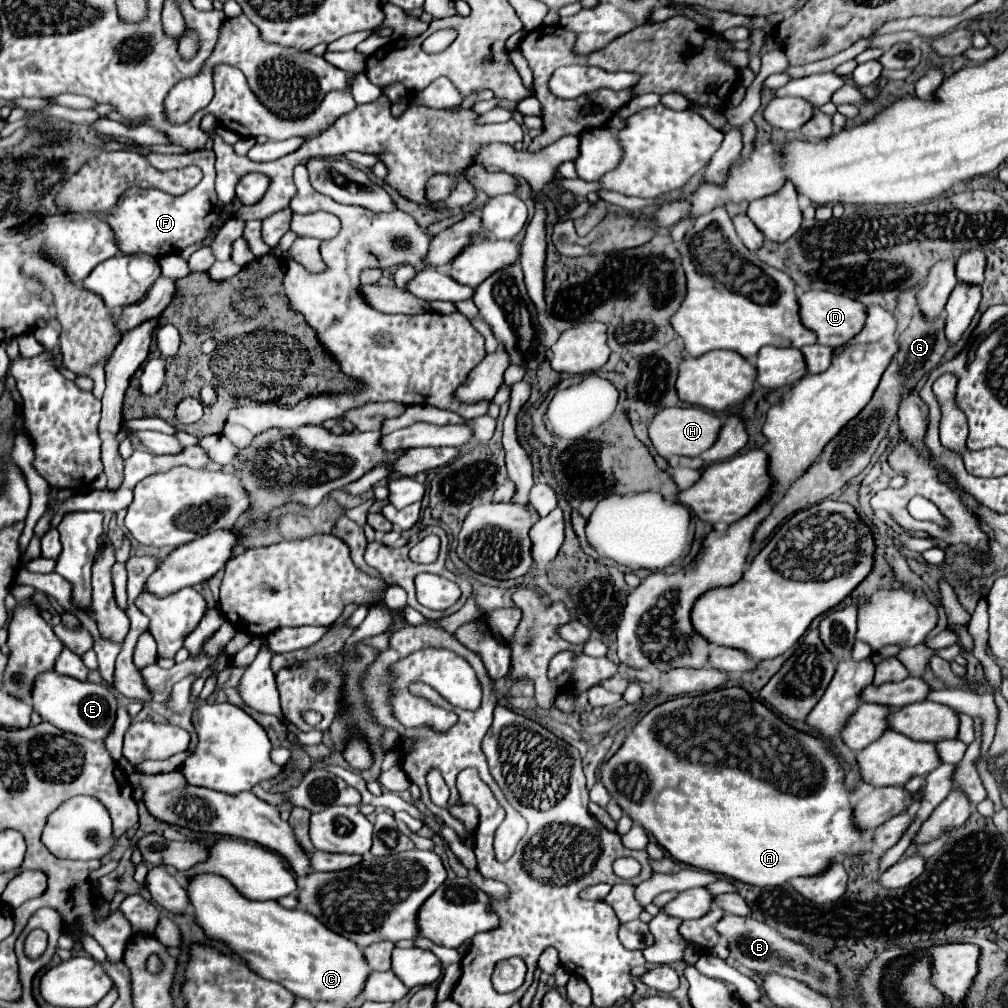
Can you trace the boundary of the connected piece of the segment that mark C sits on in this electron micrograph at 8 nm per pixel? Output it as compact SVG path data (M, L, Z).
M197 874L189 878L187 894L193 906L193 920L209 940L227 944L257 976L285 986L297 998L347 1004L363 990L371 972L363 950L355 942L331 932L309 912L299 908L287 910L275 900L247 900L219 874Z

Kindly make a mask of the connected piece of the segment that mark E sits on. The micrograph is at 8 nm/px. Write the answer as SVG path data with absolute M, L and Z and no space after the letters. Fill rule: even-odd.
M53 670L43 672L43 676L35 680L35 688L31 690L31 704L45 722L89 740L103 740L111 732L117 710L117 700L111 688L105 684L81 682L71 676L59 676Z

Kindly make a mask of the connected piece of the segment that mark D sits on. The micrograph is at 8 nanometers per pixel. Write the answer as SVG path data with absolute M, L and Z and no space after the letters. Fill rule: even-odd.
M805 292L803 296L799 296L799 314L803 324L813 330L819 338L819 344L825 346L843 346L847 344L847 340L851 340L853 336L857 336L865 324L865 304L859 304L857 300L851 300L847 296L841 294L833 294L833 292Z

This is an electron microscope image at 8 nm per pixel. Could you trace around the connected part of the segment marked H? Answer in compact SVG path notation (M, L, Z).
M687 406L687 408L665 408L659 412L651 426L649 426L649 438L653 440L653 446L659 456L669 458L669 456L699 456L707 448L711 448L717 440L719 428L723 426L721 418L715 416L713 412L707 412L697 406Z

